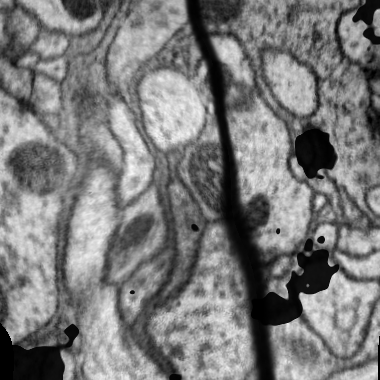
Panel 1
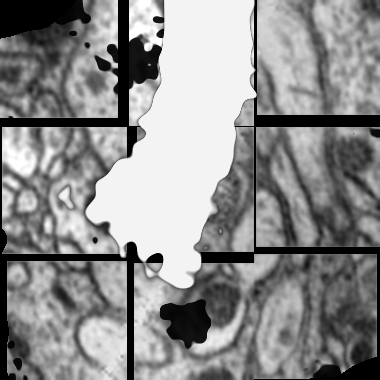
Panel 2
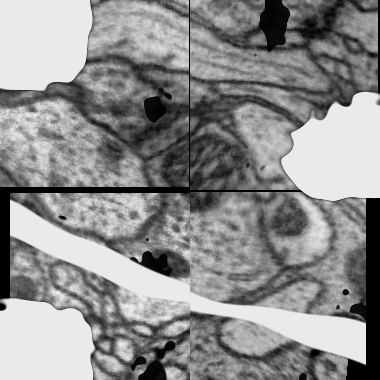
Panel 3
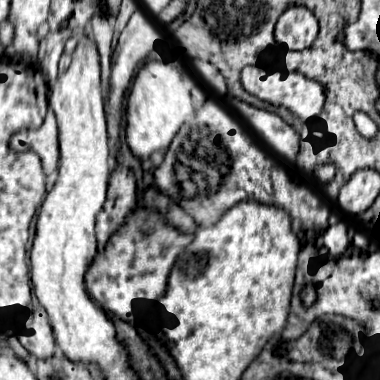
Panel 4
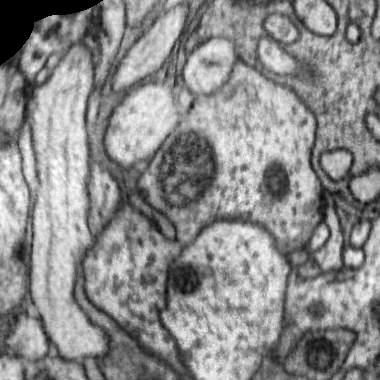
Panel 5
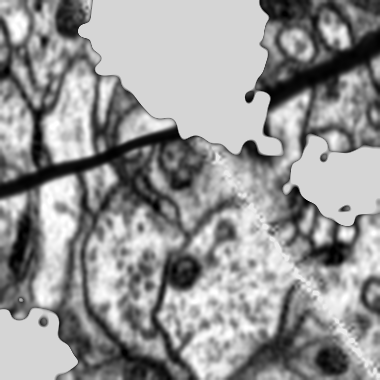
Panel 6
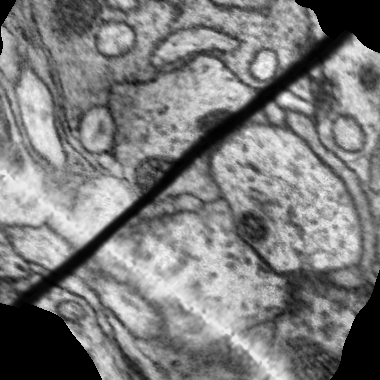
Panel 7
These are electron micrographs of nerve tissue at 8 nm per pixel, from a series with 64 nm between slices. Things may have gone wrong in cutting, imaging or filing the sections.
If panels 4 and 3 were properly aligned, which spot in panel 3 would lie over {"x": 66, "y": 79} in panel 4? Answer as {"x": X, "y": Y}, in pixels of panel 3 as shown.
{"x": 312, "y": 59}

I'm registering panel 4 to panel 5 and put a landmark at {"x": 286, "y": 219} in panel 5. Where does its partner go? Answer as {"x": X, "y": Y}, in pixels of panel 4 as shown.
{"x": 304, "y": 200}

